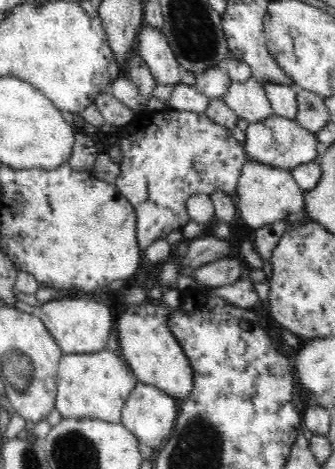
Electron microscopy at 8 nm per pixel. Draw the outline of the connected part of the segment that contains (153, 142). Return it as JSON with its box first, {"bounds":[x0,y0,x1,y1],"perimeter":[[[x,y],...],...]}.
{"bounds":[113,106,248,252],"perimeter":[[[167,106],[163,111],[150,112],[146,111],[144,114],[139,114],[130,124],[125,124],[116,132],[116,138],[113,145],[117,145],[123,153],[123,161],[120,164],[120,173],[116,178],[116,187],[119,192],[126,196],[126,199],[133,205],[137,216],[137,228],[136,235],[138,238],[138,245],[144,252],[147,250],[157,238],[166,238],[167,234],[176,231],[182,231],[186,224],[191,221],[189,213],[187,213],[187,201],[193,195],[203,194],[211,196],[215,191],[223,191],[235,194],[237,190],[238,178],[241,174],[241,170],[248,162],[248,157],[244,148],[233,137],[232,131],[225,129],[223,126],[211,121],[204,113],[196,114],[195,112],[188,111],[175,111],[171,107]]]}

